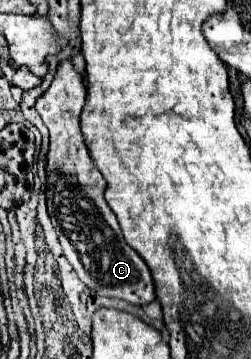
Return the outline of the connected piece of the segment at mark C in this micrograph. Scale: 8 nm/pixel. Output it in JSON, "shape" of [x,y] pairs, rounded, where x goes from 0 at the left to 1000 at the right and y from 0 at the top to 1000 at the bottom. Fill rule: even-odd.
{"shape":[[[283,170],[235,181],[211,231],[147,276],[147,315],[203,370],[187,432],[187,582],[251,682],[259,716],[315,777],[386,822],[498,833],[522,850],[594,844],[594,744],[498,677],[458,593],[410,554],[402,482],[347,437],[315,326],[339,292],[347,248]]]}

